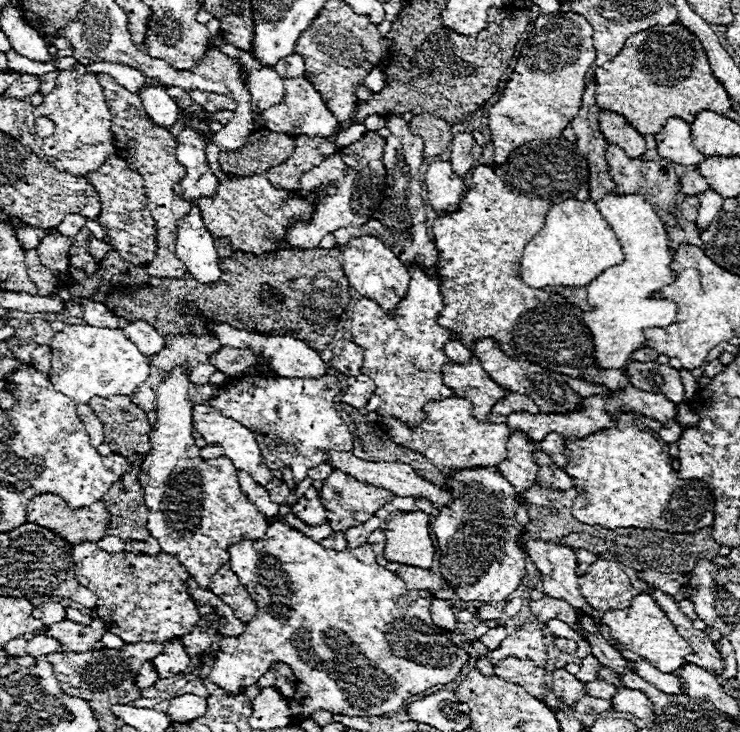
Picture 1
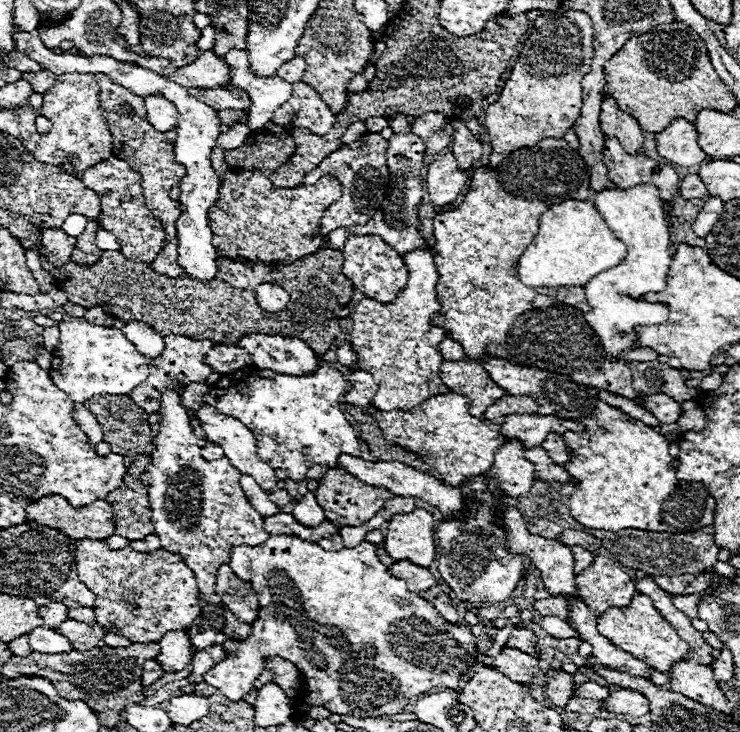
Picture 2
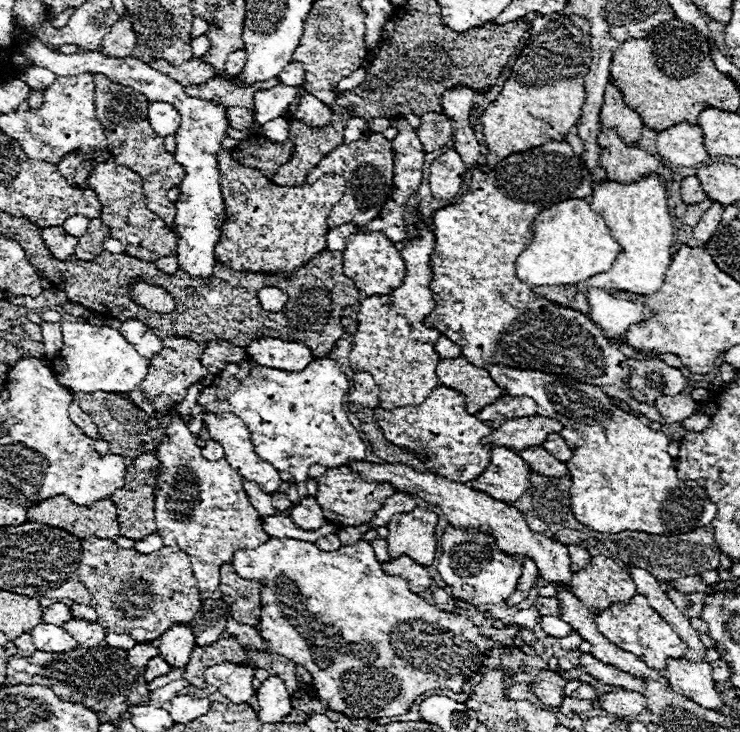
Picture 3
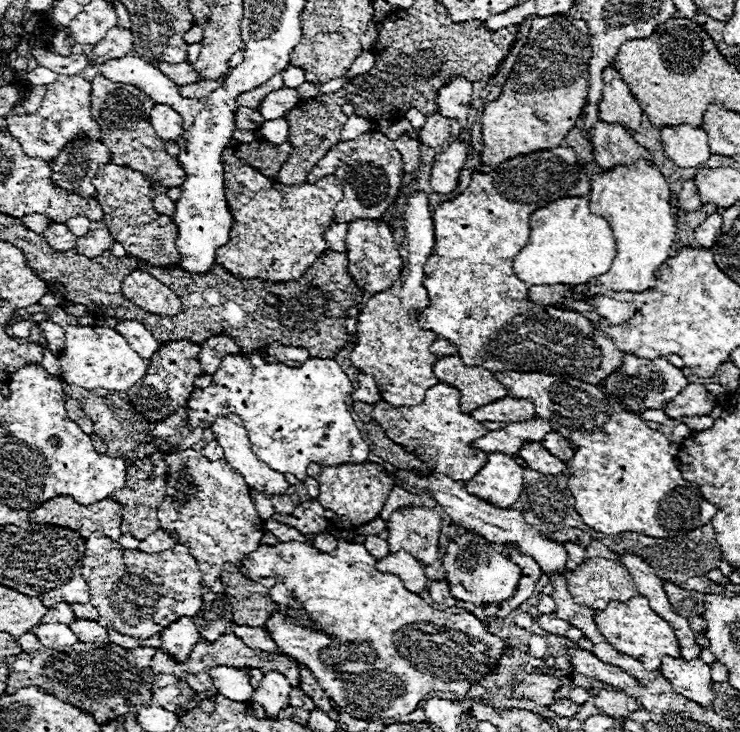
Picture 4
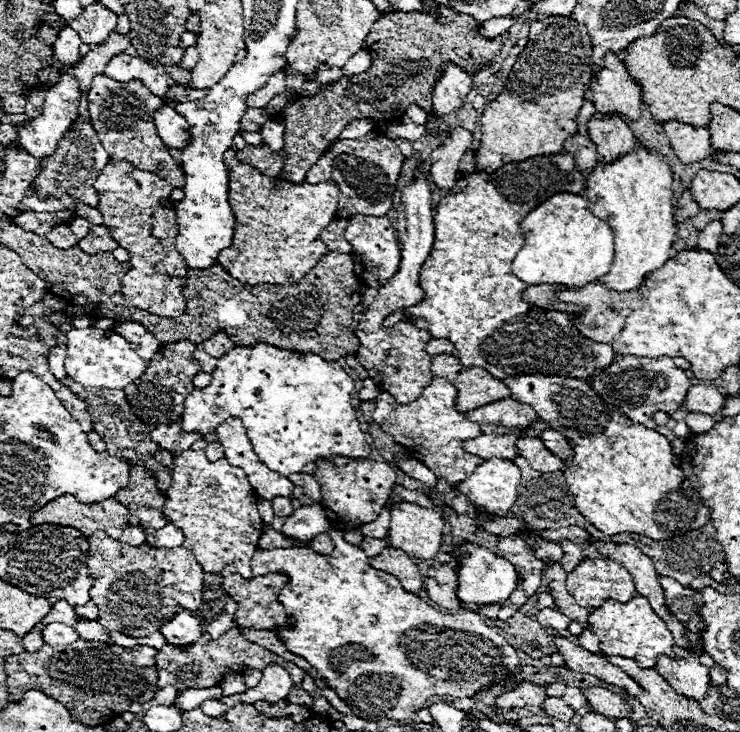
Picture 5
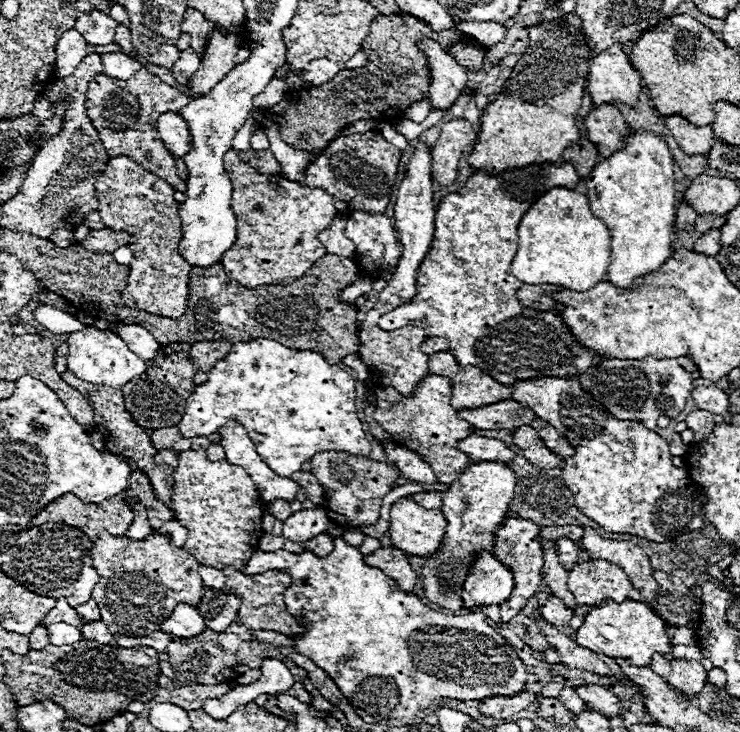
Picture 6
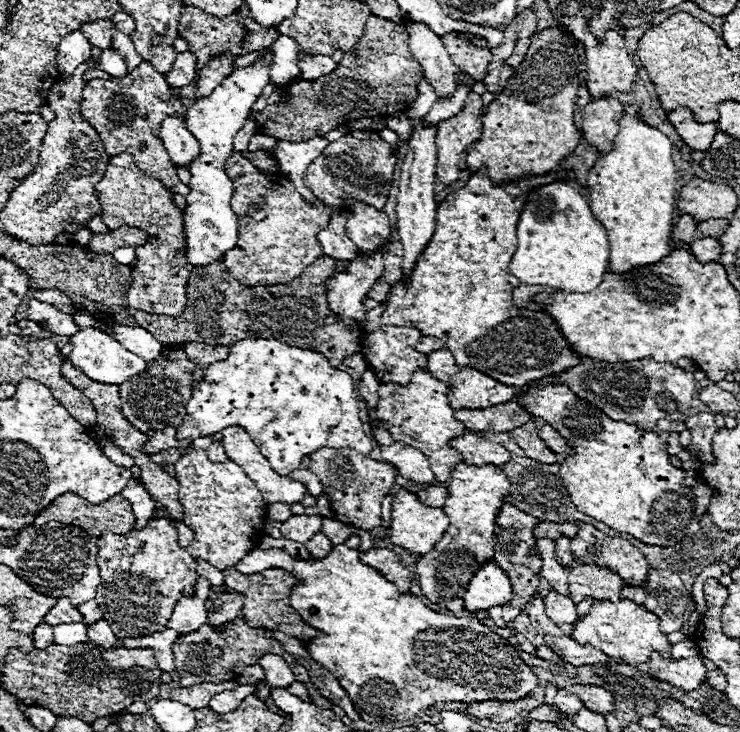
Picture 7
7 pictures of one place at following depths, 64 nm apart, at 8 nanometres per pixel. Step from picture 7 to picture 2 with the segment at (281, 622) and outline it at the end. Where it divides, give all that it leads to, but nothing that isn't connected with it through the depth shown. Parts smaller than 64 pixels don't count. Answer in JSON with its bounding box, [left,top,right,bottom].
[214,566,258,624]

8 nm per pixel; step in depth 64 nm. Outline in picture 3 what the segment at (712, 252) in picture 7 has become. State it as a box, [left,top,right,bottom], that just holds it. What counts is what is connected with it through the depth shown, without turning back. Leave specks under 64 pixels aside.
[694,202,724,244]

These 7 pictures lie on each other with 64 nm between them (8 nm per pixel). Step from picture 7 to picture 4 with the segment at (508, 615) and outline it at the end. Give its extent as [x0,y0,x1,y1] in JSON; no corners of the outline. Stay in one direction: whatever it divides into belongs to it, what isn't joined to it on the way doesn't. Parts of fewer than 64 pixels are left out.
[498,546,542,618]

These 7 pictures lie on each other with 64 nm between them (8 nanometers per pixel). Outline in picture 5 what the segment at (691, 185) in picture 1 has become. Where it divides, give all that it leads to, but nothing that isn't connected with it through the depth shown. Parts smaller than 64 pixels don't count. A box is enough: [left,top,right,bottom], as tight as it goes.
[674,188,700,222]

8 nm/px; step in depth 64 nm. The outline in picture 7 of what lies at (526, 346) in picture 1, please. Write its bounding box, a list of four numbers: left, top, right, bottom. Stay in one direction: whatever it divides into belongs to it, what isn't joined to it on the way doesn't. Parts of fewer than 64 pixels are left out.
[380,168,580,386]

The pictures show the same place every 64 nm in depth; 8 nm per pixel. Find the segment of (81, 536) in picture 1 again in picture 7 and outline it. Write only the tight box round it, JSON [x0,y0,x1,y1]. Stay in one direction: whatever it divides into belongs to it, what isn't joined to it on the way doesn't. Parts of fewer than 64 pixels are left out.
[34,494,134,536]

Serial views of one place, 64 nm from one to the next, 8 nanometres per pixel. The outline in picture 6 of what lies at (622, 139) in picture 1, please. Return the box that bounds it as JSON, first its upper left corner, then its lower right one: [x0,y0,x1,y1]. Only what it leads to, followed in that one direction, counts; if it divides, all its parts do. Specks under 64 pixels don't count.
[586,44,640,108]

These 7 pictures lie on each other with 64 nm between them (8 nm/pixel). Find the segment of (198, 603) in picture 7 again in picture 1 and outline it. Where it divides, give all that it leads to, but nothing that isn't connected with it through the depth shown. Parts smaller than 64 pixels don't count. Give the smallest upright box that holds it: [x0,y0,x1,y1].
[152,638,190,680]

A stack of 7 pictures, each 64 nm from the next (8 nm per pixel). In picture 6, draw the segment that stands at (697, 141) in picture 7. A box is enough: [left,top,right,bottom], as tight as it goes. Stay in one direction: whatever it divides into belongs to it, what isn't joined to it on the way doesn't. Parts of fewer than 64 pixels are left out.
[666,116,714,156]

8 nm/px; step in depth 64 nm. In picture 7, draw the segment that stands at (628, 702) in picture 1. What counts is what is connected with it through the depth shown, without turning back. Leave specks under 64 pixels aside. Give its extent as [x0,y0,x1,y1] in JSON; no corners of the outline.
[568,684,614,714]

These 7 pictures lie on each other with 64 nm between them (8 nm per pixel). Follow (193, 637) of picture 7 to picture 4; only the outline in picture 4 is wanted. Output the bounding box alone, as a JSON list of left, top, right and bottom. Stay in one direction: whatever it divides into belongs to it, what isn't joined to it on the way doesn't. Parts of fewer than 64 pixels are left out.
[152,634,300,690]

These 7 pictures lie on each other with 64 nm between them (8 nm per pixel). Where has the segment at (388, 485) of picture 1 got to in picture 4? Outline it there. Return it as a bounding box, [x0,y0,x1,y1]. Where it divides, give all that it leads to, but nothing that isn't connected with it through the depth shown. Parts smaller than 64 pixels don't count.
[396,470,568,576]

